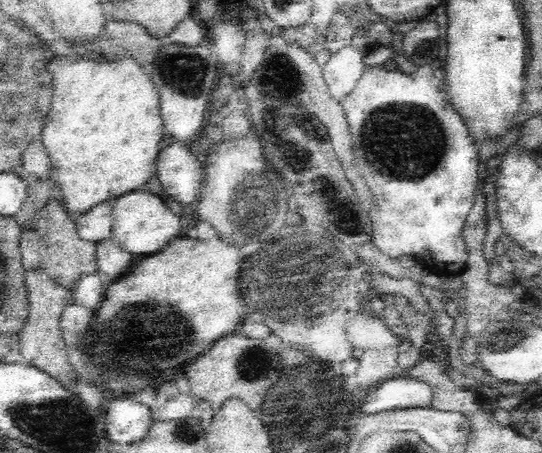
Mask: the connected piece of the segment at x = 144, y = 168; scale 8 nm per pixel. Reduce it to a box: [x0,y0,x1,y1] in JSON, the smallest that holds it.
[42,55,166,217]

